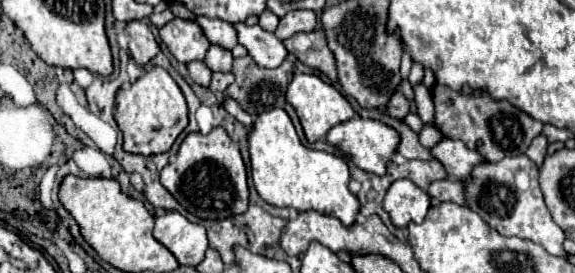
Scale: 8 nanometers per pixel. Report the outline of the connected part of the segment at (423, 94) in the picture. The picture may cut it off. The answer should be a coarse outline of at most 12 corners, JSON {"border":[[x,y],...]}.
{"border":[[415,85],[417,113],[425,125],[433,125],[435,107],[425,85]]}

